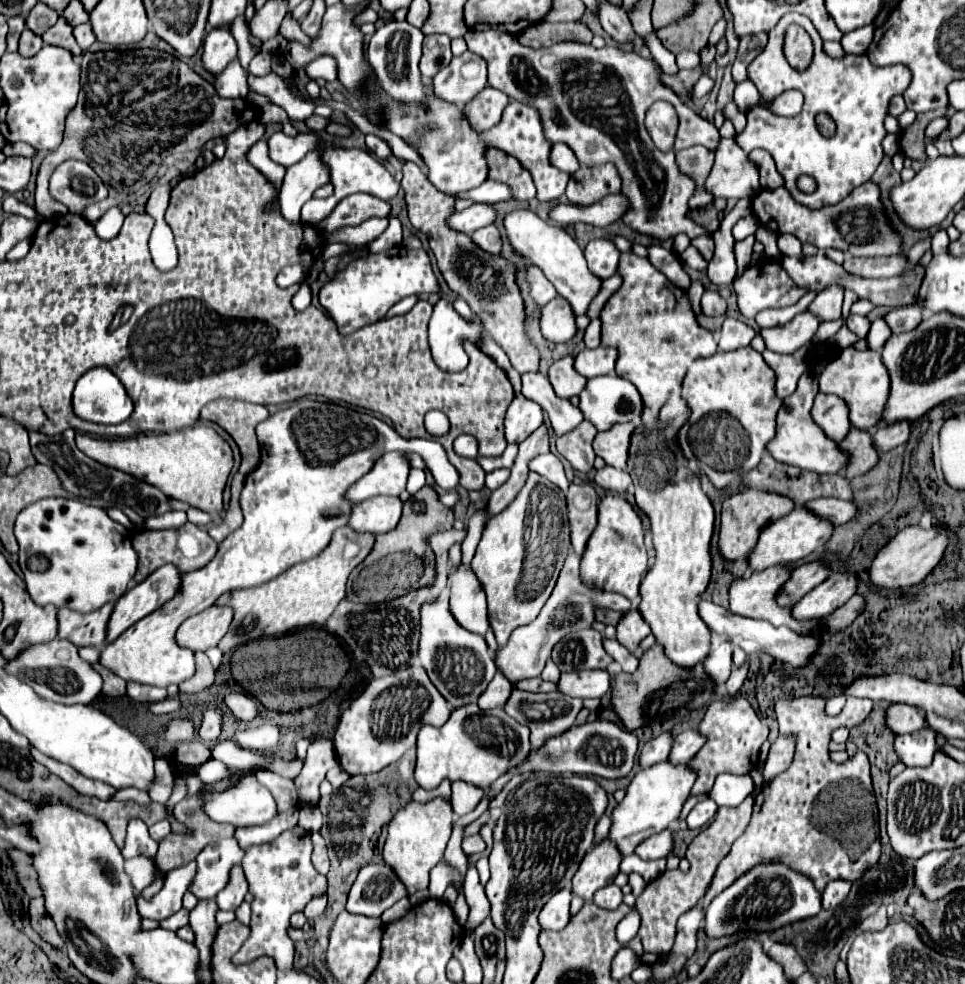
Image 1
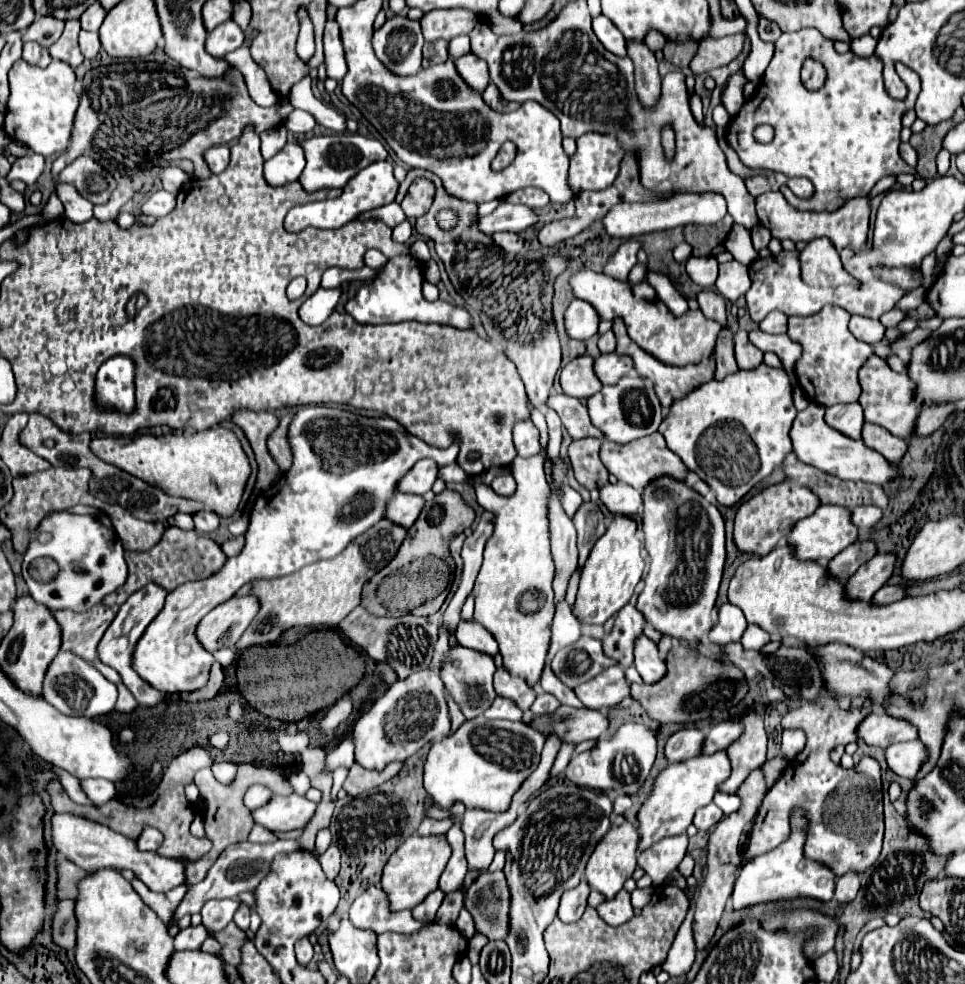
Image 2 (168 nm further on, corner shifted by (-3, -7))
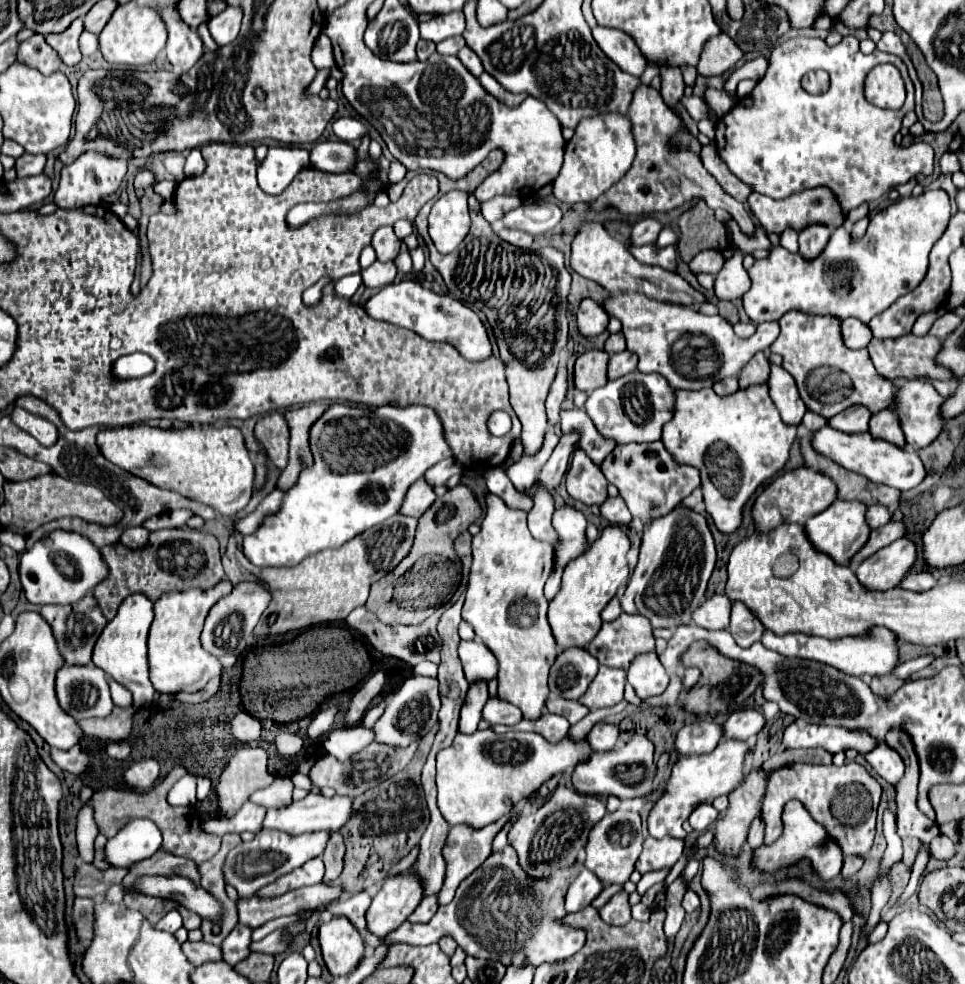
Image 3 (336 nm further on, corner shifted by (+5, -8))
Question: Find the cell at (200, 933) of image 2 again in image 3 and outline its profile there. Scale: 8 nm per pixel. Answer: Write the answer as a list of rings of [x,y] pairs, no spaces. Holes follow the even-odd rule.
[[[187,941],[181,945],[183,953],[187,955],[187,959],[199,967],[201,963],[209,963],[209,961],[223,961],[223,955],[221,955],[221,947],[217,945],[211,945],[211,943],[205,943],[205,941],[199,941],[199,943],[193,943],[193,941]]]

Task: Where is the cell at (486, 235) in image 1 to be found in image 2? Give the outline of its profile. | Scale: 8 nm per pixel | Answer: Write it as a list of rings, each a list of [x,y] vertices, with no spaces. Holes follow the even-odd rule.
[[[497,232],[491,238],[493,238],[493,242],[497,242],[497,246],[501,246],[509,254],[519,254],[523,250],[523,236],[521,234]]]

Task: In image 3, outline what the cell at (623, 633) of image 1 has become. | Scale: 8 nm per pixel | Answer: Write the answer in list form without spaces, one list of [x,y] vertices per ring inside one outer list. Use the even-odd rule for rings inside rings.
[[[649,653],[649,655],[639,655],[631,663],[627,671],[627,681],[631,683],[631,687],[639,697],[647,699],[647,697],[661,695],[667,689],[669,675],[661,665],[657,653]]]

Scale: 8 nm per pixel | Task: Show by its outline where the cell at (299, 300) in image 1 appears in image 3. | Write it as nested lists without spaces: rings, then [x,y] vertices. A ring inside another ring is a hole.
[[[353,273],[353,275],[347,275],[337,281],[335,293],[339,297],[353,297],[359,287],[361,287],[361,273]]]

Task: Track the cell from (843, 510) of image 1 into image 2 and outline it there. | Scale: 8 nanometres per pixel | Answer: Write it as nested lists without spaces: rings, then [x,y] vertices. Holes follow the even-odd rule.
[[[857,506],[857,508],[851,510],[853,524],[855,524],[859,530],[869,530],[869,528],[873,528],[873,526],[881,520],[881,514],[883,514],[883,510],[877,508],[877,506]]]

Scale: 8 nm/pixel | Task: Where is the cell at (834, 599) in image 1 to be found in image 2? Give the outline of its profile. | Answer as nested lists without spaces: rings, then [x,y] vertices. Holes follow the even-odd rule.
[[[875,554],[845,582],[847,598],[871,600],[871,596],[881,586],[885,586],[885,582],[893,574],[893,564],[895,564],[893,554]]]

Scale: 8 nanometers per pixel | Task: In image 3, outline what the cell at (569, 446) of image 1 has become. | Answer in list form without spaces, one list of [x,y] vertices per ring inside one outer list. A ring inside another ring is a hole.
[[[577,449],[569,469],[565,473],[565,483],[567,483],[567,491],[573,499],[583,501],[585,505],[595,505],[599,507],[605,499],[607,499],[607,479],[601,473],[601,469],[591,463],[591,459]]]

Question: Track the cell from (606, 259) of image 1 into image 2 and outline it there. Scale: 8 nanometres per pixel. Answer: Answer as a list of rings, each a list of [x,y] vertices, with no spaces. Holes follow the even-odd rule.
[[[627,240],[623,242],[607,260],[607,264],[603,266],[603,272],[625,282],[629,276],[629,270],[637,264],[637,250],[639,250],[639,242],[635,240]]]

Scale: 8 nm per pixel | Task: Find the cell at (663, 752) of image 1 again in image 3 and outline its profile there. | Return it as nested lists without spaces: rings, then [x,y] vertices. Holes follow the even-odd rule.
[[[695,721],[677,733],[675,747],[681,755],[709,753],[723,739],[723,727],[713,721]]]

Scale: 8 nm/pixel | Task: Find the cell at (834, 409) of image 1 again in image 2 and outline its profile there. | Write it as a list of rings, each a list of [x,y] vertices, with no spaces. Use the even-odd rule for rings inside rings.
[[[837,404],[825,410],[825,422],[849,438],[861,438],[863,410],[859,404]]]

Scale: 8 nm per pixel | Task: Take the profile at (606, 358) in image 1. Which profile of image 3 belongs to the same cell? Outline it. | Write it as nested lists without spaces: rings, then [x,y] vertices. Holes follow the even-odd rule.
[[[631,351],[615,353],[609,359],[609,379],[617,379],[635,369],[637,369],[637,355],[633,355]]]

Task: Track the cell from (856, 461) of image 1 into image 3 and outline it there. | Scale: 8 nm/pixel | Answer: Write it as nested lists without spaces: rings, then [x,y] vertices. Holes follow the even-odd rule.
[[[885,409],[881,413],[875,413],[871,417],[869,431],[871,431],[871,435],[875,435],[879,439],[887,439],[889,443],[895,443],[899,447],[905,447],[901,423],[899,423],[899,419],[897,419],[897,415],[895,415],[893,409]]]

